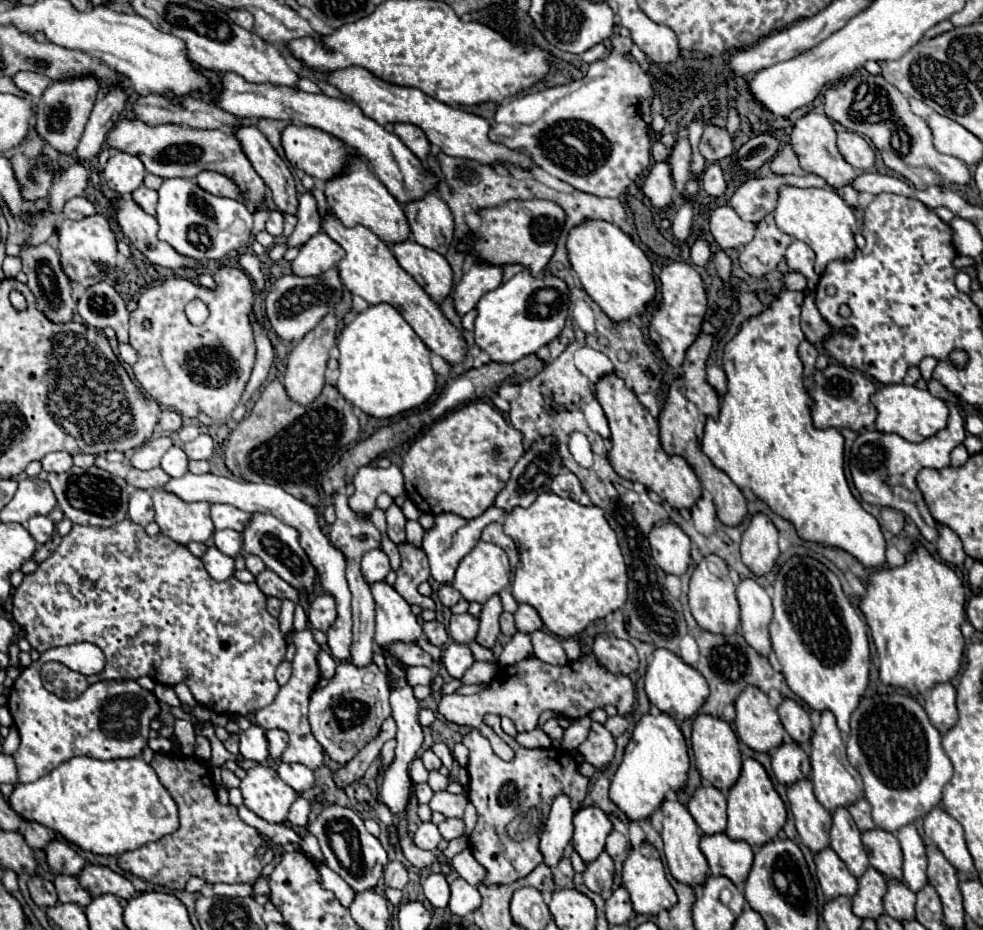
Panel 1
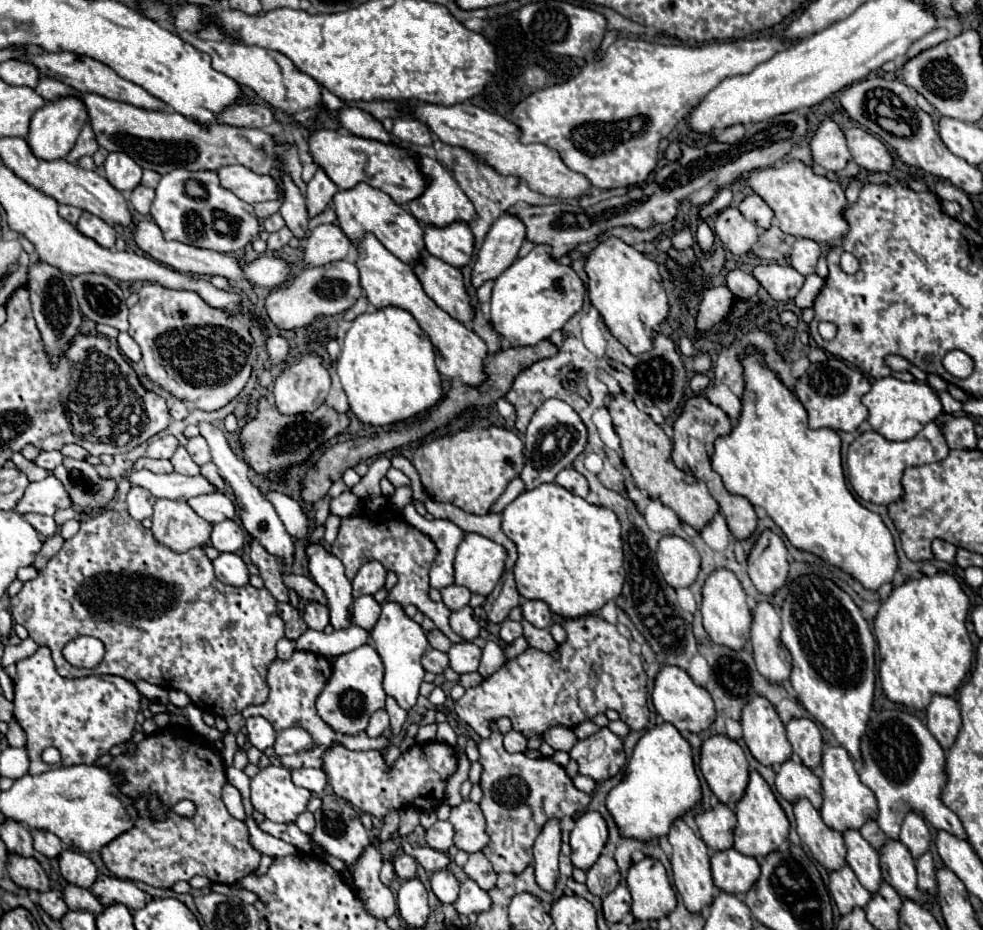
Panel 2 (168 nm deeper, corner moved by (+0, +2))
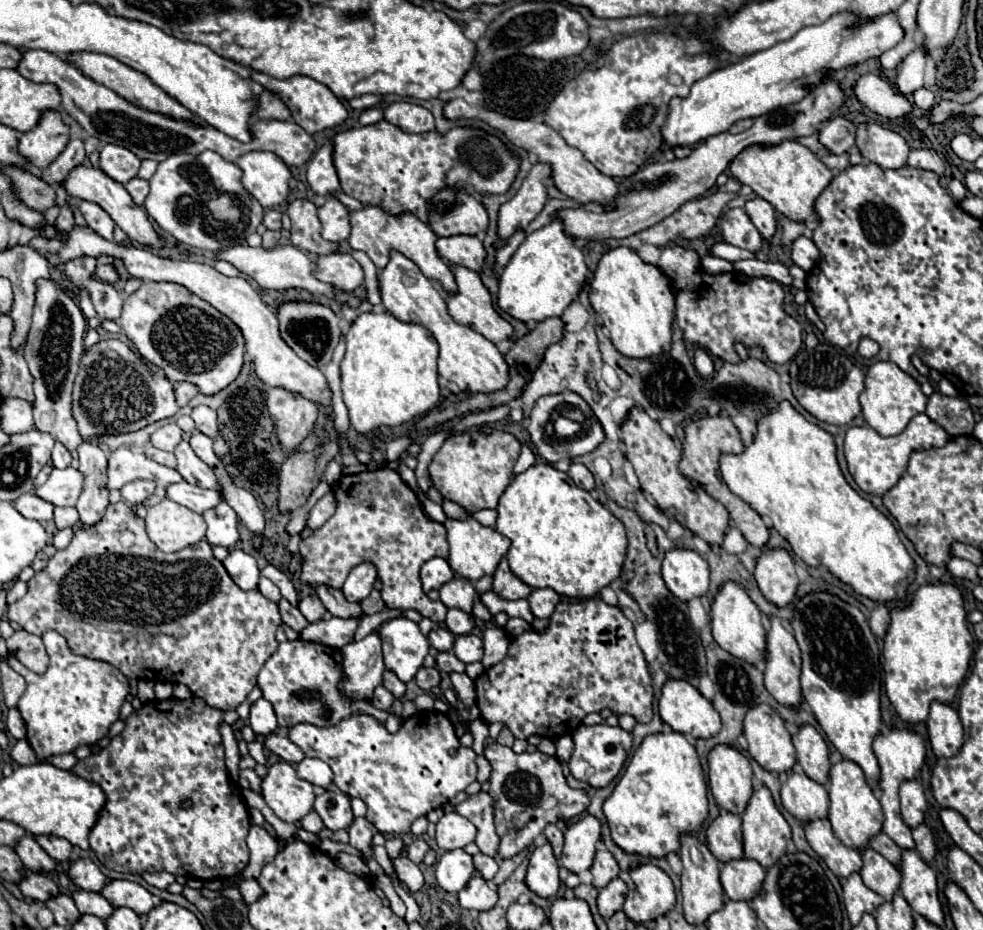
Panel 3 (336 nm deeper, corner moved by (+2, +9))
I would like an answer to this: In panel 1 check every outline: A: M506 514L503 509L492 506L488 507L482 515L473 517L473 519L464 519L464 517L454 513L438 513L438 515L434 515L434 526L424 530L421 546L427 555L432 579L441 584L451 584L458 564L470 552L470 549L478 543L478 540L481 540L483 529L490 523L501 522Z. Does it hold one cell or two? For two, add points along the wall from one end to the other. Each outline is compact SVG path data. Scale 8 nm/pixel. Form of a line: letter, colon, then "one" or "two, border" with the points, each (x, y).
A: one

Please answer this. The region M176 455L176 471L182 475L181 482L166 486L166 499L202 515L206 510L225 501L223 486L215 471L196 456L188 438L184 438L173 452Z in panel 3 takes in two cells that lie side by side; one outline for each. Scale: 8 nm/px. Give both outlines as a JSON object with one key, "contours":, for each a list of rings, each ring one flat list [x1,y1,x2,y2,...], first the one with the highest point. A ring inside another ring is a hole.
{"contours":[[[188,438,181,440,173,453,177,461,175,469,186,482,200,488,215,490,217,494,220,494,222,501,225,501,223,486,219,483,215,471,196,456]],[[184,479,181,482,169,483,166,486,165,498,200,515,222,501,215,490,194,486]]]}

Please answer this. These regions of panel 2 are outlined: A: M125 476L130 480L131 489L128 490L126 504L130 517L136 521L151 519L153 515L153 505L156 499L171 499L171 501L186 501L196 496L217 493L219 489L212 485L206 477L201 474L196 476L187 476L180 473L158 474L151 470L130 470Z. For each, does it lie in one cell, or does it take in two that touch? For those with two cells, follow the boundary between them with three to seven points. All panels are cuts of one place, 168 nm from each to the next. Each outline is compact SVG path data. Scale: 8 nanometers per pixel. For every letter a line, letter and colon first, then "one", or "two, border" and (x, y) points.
A: two, border (131, 486), (143, 486), (157, 497)

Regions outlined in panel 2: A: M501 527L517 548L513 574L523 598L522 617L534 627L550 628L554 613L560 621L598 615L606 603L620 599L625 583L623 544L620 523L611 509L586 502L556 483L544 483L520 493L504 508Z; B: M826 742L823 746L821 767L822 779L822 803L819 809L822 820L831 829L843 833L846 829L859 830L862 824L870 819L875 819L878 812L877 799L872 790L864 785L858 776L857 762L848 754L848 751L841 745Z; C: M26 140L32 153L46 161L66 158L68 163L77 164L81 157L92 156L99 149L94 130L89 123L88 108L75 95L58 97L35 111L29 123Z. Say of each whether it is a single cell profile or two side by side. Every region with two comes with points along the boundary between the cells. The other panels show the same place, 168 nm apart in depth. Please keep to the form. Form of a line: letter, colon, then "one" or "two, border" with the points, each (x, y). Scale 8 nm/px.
A: two, border (523, 600), (541, 600), (553, 613)
B: one
C: two, border (88, 122), (81, 127), (79, 135), (72, 148), (65, 155), (66, 157)

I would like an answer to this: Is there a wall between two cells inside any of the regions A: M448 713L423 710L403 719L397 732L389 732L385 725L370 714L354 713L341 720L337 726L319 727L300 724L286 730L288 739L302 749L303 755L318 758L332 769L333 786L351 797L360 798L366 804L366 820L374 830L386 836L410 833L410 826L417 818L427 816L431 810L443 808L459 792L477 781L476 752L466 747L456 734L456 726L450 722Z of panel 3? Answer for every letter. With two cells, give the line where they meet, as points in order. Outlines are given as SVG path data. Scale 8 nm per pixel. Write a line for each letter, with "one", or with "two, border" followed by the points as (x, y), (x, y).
A: one

